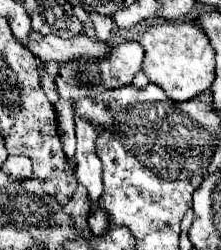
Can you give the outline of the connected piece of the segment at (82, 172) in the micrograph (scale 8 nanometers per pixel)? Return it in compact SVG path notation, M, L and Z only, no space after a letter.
M74 117L74 121L76 121L76 139L78 139L76 179L80 185L86 187L88 199L90 199L90 213L94 213L98 199L104 191L102 189L102 161L98 159L94 151L94 137L98 135L98 131L94 131L94 127L88 121L78 121L78 117Z

